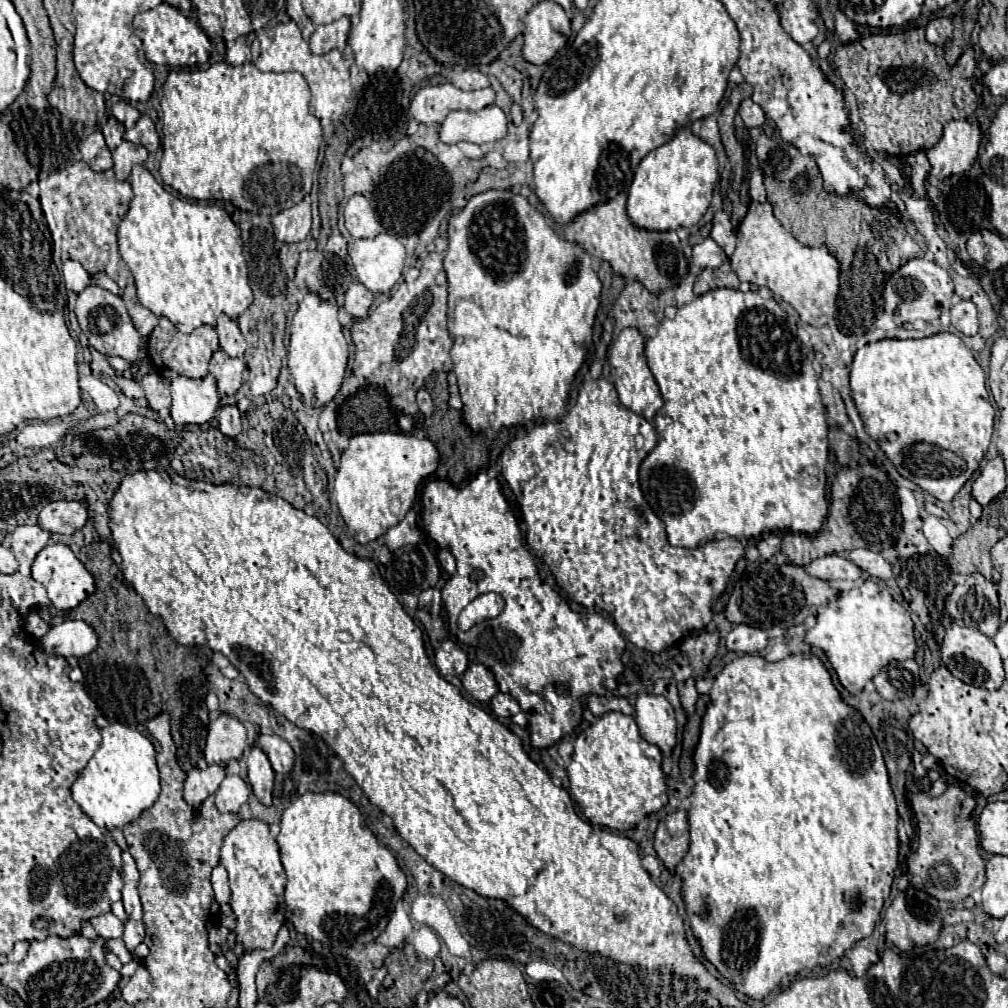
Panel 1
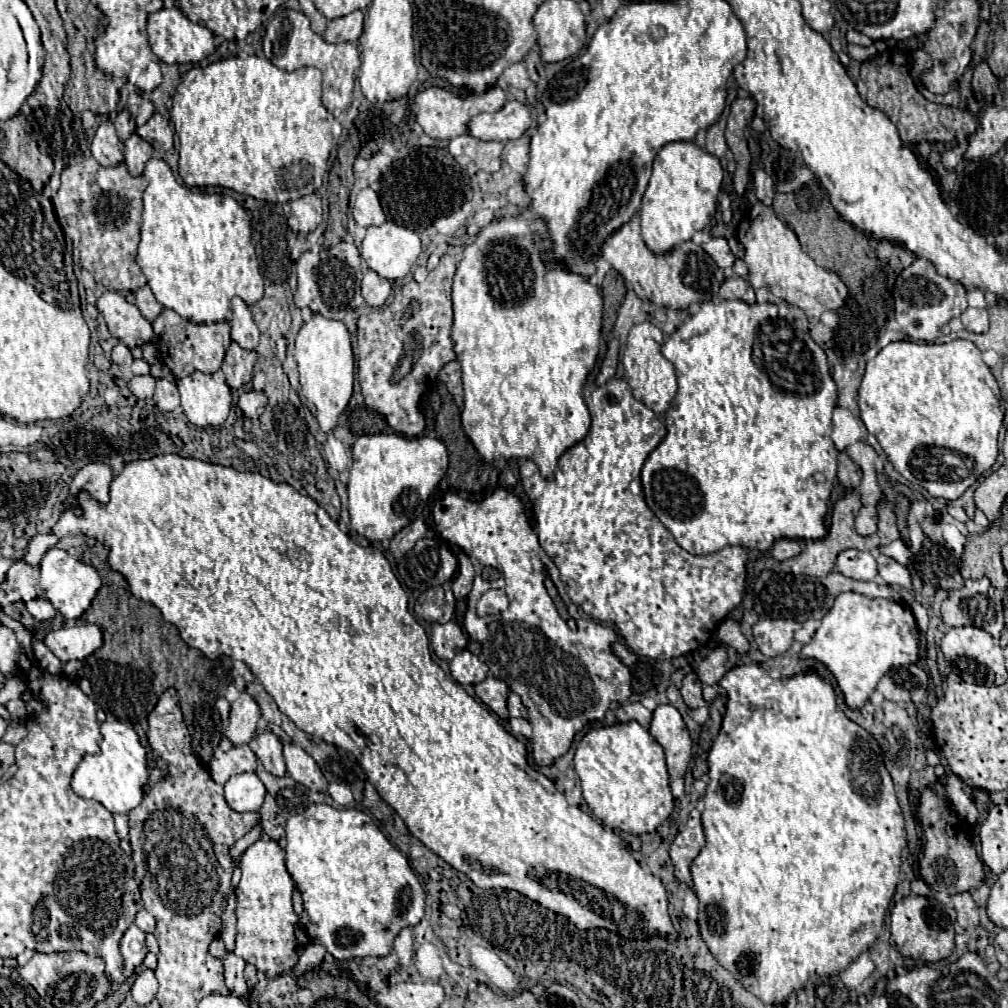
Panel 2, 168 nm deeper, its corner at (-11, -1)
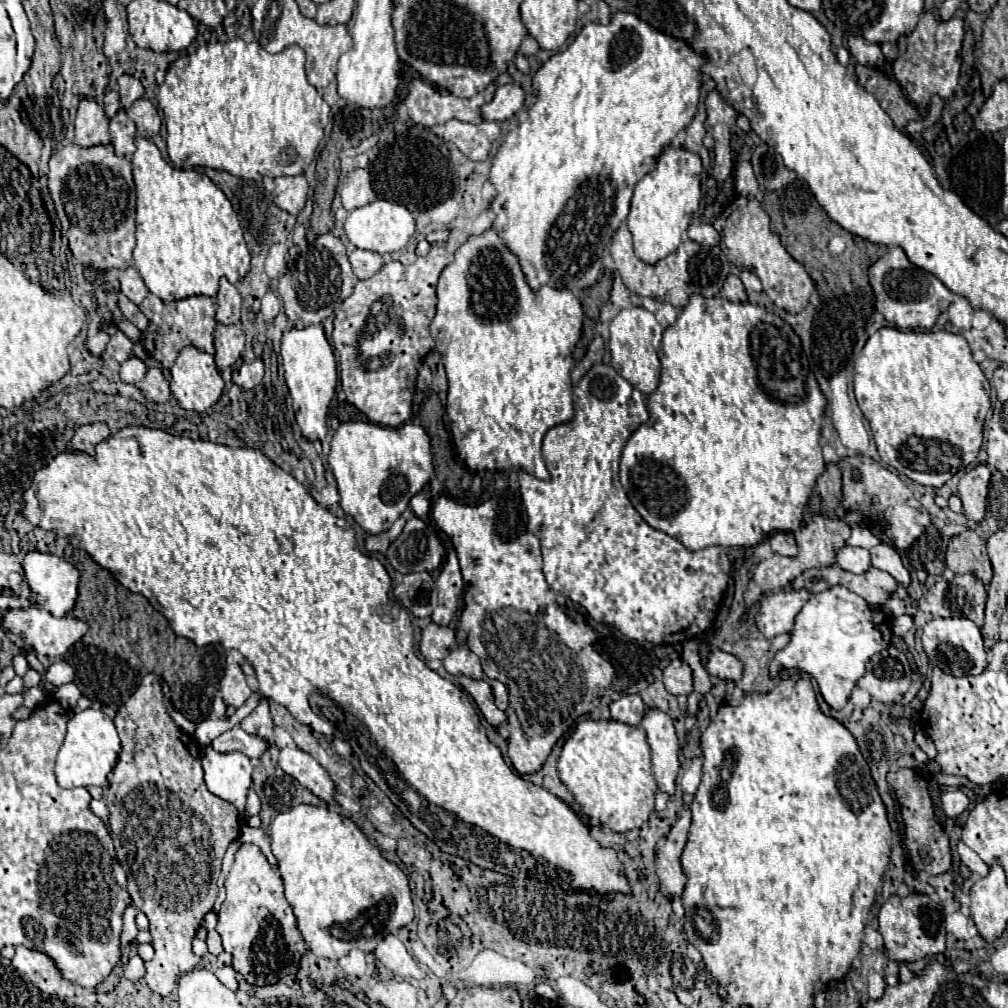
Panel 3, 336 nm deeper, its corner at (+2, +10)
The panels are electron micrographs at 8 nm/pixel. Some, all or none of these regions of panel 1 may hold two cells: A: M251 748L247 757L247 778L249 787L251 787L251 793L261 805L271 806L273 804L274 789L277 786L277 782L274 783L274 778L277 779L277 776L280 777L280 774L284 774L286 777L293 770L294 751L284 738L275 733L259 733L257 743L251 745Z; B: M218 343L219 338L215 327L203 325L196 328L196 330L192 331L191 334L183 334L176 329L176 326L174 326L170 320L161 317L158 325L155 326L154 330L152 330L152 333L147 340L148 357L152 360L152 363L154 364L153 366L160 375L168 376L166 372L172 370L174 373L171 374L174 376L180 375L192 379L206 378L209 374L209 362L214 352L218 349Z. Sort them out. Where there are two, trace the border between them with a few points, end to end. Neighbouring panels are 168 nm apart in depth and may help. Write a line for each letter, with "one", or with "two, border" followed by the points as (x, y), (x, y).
A: two, border (255, 744), (267, 758), (276, 776)
B: one

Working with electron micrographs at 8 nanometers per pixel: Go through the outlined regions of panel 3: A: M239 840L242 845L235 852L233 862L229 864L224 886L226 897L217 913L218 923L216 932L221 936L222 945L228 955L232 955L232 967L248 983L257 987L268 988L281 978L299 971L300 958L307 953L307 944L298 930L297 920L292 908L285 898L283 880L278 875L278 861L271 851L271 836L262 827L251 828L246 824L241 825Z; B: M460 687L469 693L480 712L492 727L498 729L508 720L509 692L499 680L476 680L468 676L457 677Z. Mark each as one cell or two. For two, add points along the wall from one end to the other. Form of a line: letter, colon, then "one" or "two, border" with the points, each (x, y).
A: two, border (242, 843), (253, 843), (277, 874)
B: two, border (488, 680), (495, 705), (505, 712)

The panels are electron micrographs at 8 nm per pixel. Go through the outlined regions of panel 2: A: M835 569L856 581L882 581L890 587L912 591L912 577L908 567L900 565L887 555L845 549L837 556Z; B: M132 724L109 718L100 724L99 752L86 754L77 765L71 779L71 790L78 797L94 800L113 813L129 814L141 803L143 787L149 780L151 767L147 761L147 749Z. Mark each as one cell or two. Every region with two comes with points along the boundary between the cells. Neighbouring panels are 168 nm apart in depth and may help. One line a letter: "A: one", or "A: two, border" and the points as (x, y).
A: two, border (875, 553), (877, 567), (879, 580)
B: one

